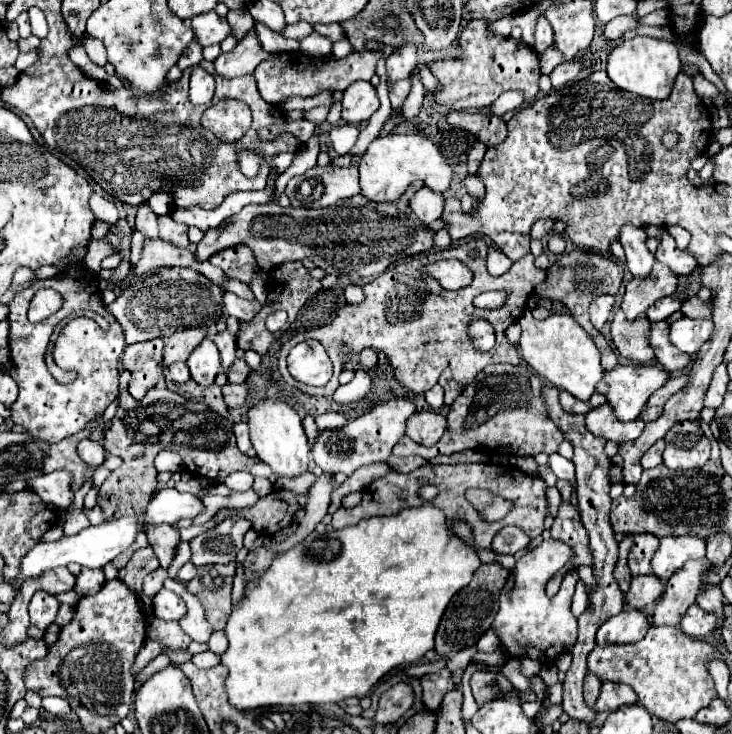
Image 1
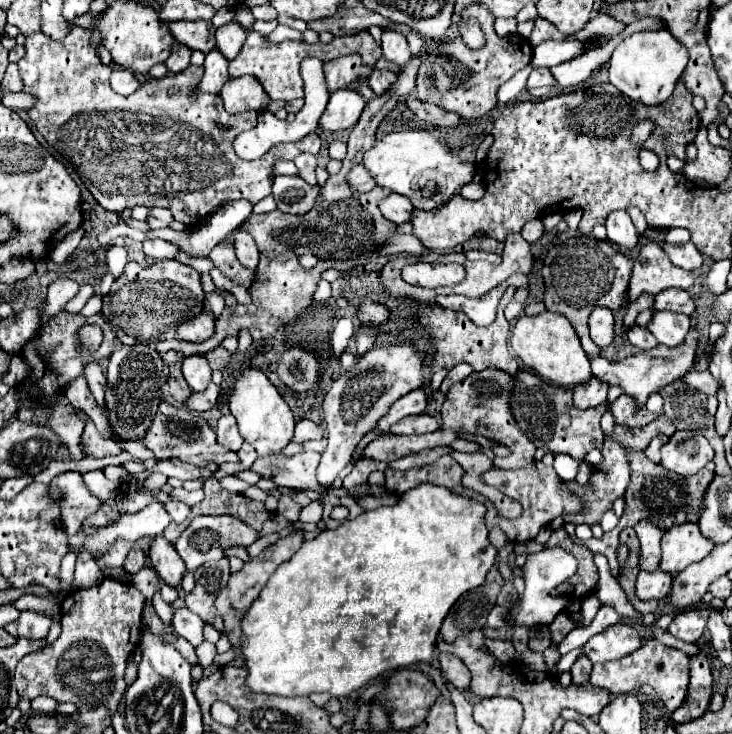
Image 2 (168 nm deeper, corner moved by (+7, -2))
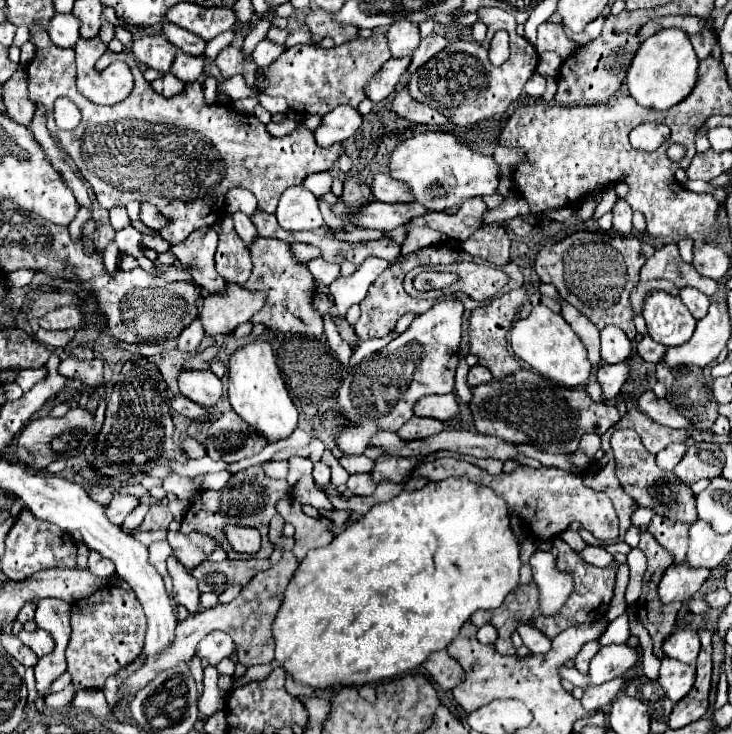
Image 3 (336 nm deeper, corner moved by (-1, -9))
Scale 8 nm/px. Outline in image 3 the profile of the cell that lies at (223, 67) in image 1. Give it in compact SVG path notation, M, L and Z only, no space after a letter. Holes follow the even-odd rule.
M373 33L369 39L347 41L333 49L295 45L283 51L269 67L257 69L254 90L272 97L285 97L289 109L301 115L325 115L343 103L357 107L367 97L365 85L389 59L391 51L387 47L387 39L383 33Z

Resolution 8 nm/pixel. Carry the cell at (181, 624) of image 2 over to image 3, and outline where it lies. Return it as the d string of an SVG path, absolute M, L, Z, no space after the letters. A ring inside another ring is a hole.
M211 631L197 645L197 657L207 661L209 665L217 665L223 657L229 657L233 651L233 639L223 631Z

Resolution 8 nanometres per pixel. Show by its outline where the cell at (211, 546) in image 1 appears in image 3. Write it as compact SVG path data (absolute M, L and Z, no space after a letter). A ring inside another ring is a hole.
M169 531L167 541L173 547L173 555L187 569L193 569L193 567L201 565L203 561L207 561L209 553L213 553L219 547L219 543L211 535L197 533L197 531L193 531L189 535L183 535L179 531Z

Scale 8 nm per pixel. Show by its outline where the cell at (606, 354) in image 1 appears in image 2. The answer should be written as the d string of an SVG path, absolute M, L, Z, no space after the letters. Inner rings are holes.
M571 236L563 242L557 242L549 248L547 256L543 258L543 282L545 282L545 306L551 312L559 312L567 316L571 326L575 328L583 350L589 356L599 356L601 350L589 338L589 316L593 308L609 308L609 310L623 310L627 304L625 296L629 288L633 262L611 246L607 240L597 240L593 236Z

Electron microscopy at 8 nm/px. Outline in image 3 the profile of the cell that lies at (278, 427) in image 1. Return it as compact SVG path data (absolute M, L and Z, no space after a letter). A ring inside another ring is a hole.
M255 339L235 351L229 363L229 403L235 413L251 425L267 443L289 439L297 429L297 409L285 389L281 373L275 363L273 347L265 339Z

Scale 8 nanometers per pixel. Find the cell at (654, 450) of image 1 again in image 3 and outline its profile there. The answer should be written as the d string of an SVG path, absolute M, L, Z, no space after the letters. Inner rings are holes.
M671 443L663 451L657 453L657 465L665 471L673 471L673 467L681 461L681 455L685 455L687 443Z

